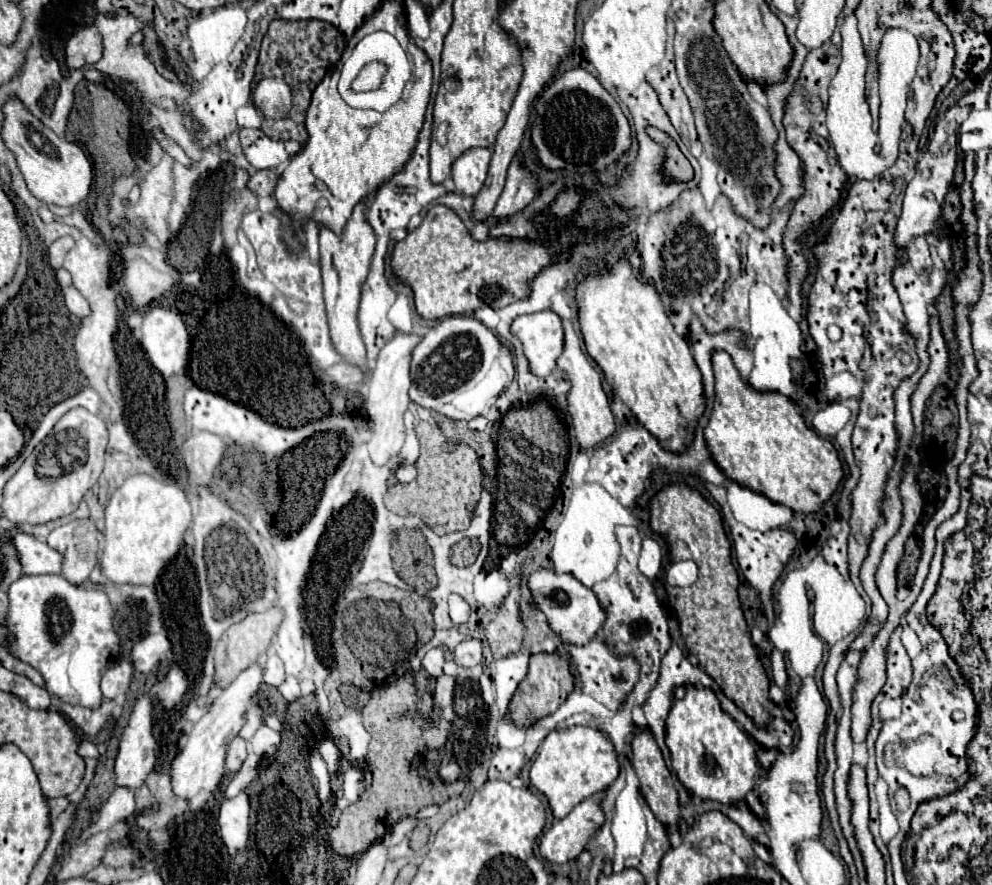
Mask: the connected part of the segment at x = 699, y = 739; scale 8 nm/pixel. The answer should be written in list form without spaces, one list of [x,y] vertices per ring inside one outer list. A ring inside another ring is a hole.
[[[687,686],[681,700],[675,700],[665,730],[665,744],[671,752],[671,764],[681,784],[705,800],[717,800],[721,804],[745,802],[747,792],[757,782],[757,758],[751,738],[745,730],[723,712],[717,696],[711,688]]]

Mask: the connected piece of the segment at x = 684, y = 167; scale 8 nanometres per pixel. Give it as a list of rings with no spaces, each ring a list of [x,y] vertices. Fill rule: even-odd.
[[[647,128],[647,134],[665,146],[665,152],[667,152],[667,160],[665,160],[665,174],[673,180],[673,182],[685,182],[685,180],[691,180],[693,178],[693,168],[691,164],[687,162],[687,158],[681,154],[681,150],[677,148],[677,144],[661,130],[657,128]]]

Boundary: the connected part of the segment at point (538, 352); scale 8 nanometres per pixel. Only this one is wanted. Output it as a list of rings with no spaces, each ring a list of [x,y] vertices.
[[[543,310],[519,316],[511,324],[511,334],[521,342],[531,374],[543,378],[557,368],[555,360],[563,350],[563,326],[555,312]]]

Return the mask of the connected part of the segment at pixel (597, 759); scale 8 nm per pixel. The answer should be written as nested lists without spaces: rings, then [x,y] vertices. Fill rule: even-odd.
[[[573,726],[551,732],[539,746],[537,758],[533,760],[529,772],[531,784],[545,794],[557,820],[569,814],[569,810],[585,798],[605,790],[611,782],[615,782],[617,776],[619,762],[613,752],[613,744],[605,738],[603,732],[589,726]]]

